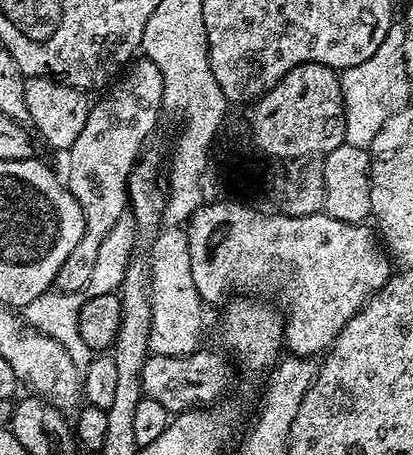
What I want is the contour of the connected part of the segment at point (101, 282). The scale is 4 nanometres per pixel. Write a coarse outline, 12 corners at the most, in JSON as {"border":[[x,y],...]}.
{"border":[[124,216],[99,247],[83,293],[46,292],[23,318],[63,344],[78,367],[91,361],[79,336],[86,298],[120,291],[138,227]]}

